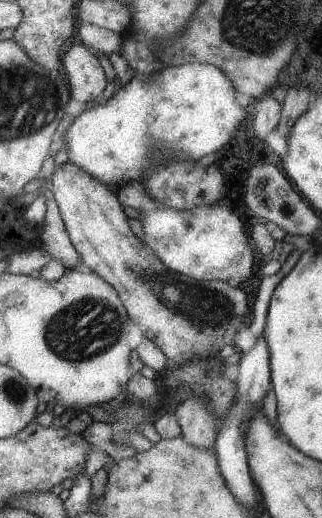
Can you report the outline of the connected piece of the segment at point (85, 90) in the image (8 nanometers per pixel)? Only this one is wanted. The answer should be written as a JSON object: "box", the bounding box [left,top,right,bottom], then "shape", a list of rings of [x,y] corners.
{"box":[62,44,108,103],"shape":[[[75,44],[62,57],[62,65],[70,85],[71,99],[91,103],[101,98],[108,77],[96,53],[91,53],[83,44]]]}

